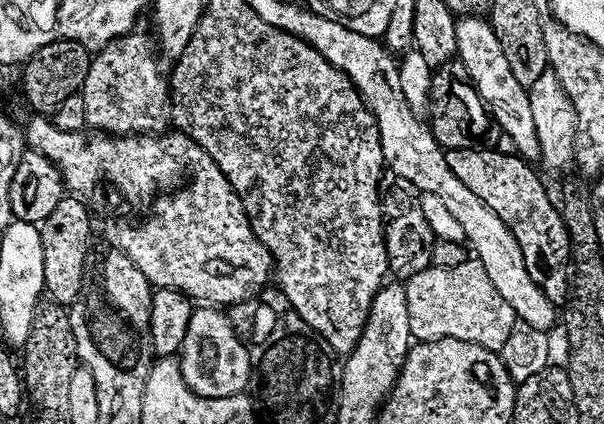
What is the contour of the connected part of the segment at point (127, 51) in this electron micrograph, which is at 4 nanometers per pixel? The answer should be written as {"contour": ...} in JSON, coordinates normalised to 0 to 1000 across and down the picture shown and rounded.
{"contour":[[[233,71],[210,75],[192,94],[180,99],[174,113],[164,116],[151,134],[146,172],[139,186],[136,224],[142,250],[142,292],[147,304],[171,307],[180,316],[232,316],[240,307],[258,307],[270,283],[275,283],[265,262],[273,262],[281,236],[281,198],[265,172],[265,151],[258,144],[262,113],[253,87]]]}

